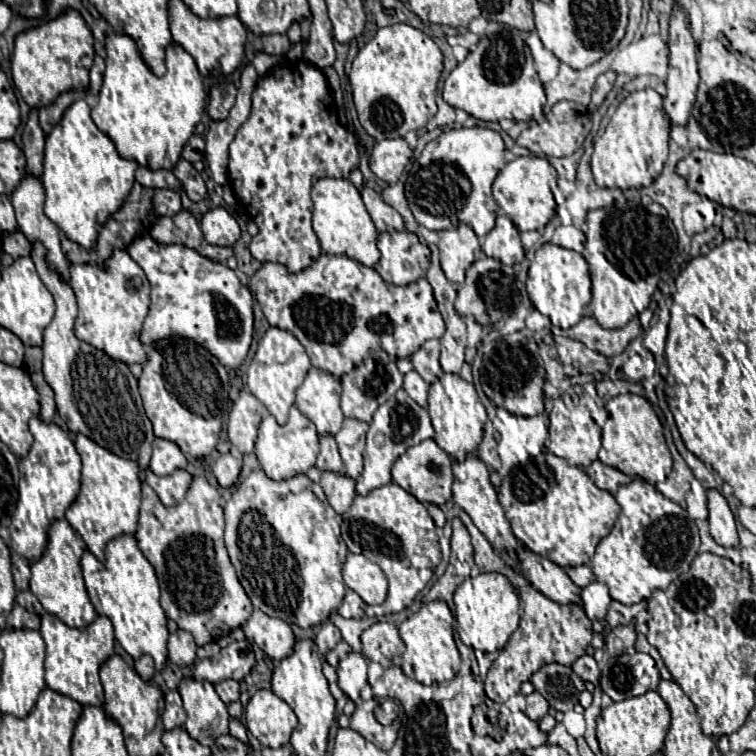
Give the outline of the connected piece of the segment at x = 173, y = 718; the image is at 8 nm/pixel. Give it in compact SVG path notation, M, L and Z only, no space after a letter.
M176 689L166 693L166 709L162 713L162 721L164 721L164 729L182 727L186 721L182 699L180 699L180 693Z

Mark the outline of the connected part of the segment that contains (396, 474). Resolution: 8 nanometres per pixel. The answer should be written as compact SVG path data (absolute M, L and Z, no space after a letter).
M426 439L414 447L410 447L404 455L400 455L392 467L392 481L400 485L404 491L414 495L420 503L442 507L452 499L452 461L446 451L442 451L434 439Z

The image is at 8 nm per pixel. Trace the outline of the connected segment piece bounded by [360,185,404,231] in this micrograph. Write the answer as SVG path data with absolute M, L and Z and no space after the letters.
M364 185L360 195L362 195L362 201L378 231L402 231L404 229L404 223L402 223L402 217L398 215L398 211L392 209L390 205L386 205L382 201L382 197L376 191L372 191L372 187Z

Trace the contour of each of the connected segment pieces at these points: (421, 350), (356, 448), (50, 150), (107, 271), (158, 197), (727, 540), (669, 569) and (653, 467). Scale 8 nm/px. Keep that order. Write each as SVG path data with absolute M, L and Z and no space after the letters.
M428 339L410 357L414 369L420 373L420 377L426 383L432 383L440 375L440 371L442 371L440 363L438 363L438 357L440 357L440 341L438 339Z
M344 419L340 431L336 433L336 443L346 467L346 475L356 479L362 473L362 453L366 443L368 425L360 419Z
M78 97L62 115L58 125L46 135L42 185L46 189L44 213L66 233L70 241L94 249L100 225L114 213L130 193L138 163L124 159L114 141L102 133L92 117L90 105Z
M114 249L104 263L72 263L68 283L78 299L78 317L74 323L76 337L112 359L128 365L144 363L146 351L138 337L150 305L150 285L142 267L138 267L124 249Z
M156 189L152 203L156 215L174 215L182 209L180 193L174 189Z
M706 489L706 497L708 497L708 523L710 523L712 537L716 539L716 543L724 547L738 545L736 523L728 507L728 501L716 489Z
M640 481L622 485L614 497L620 505L620 515L610 535L598 543L590 569L596 581L608 585L614 601L634 605L650 599L658 589L666 591L674 579L690 571L690 563L700 549L700 535L686 509Z
M618 395L606 403L606 411L614 423L614 437L602 439L606 455L598 455L604 465L610 465L630 477L642 477L644 481L664 481L666 473L672 469L672 455L666 447L660 419L656 417L652 405L640 395Z

